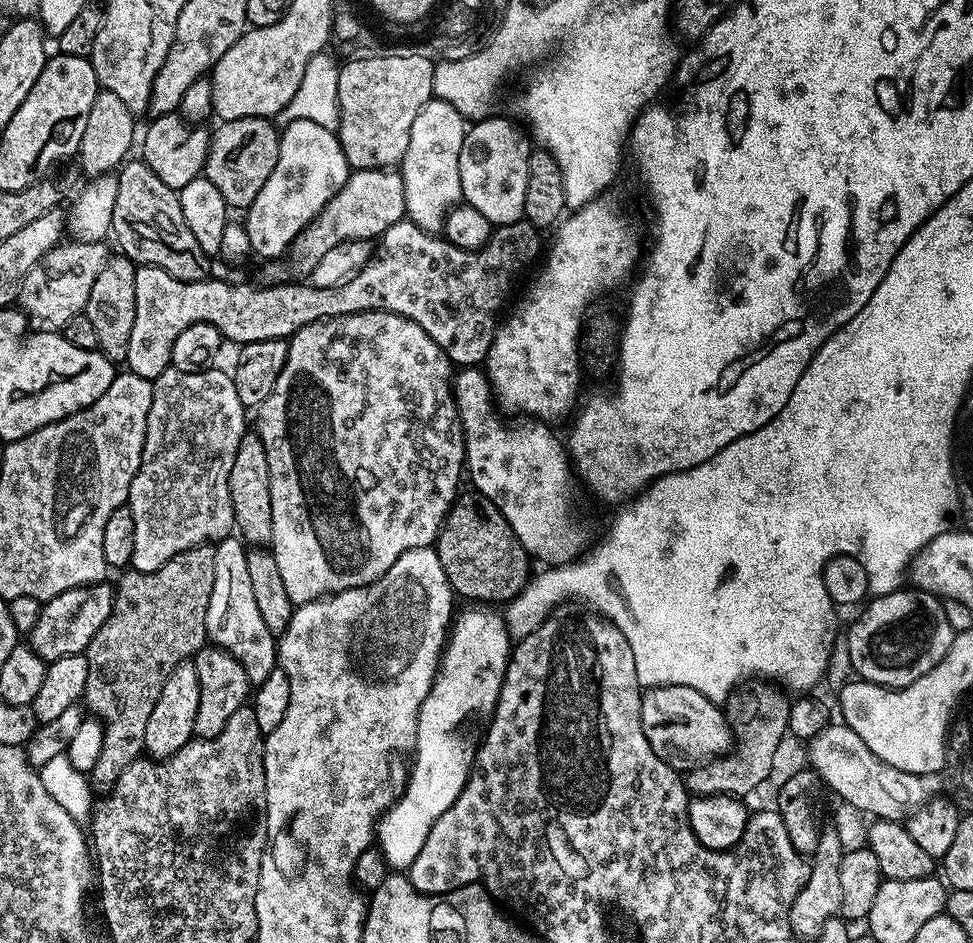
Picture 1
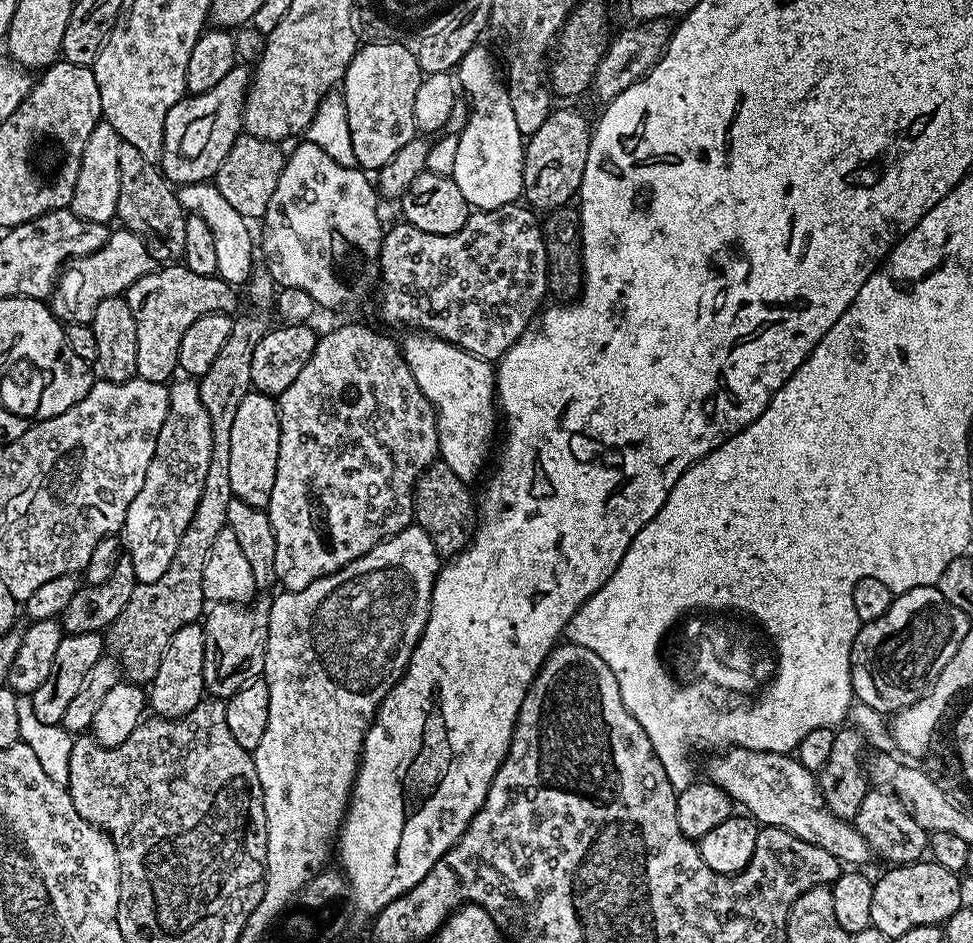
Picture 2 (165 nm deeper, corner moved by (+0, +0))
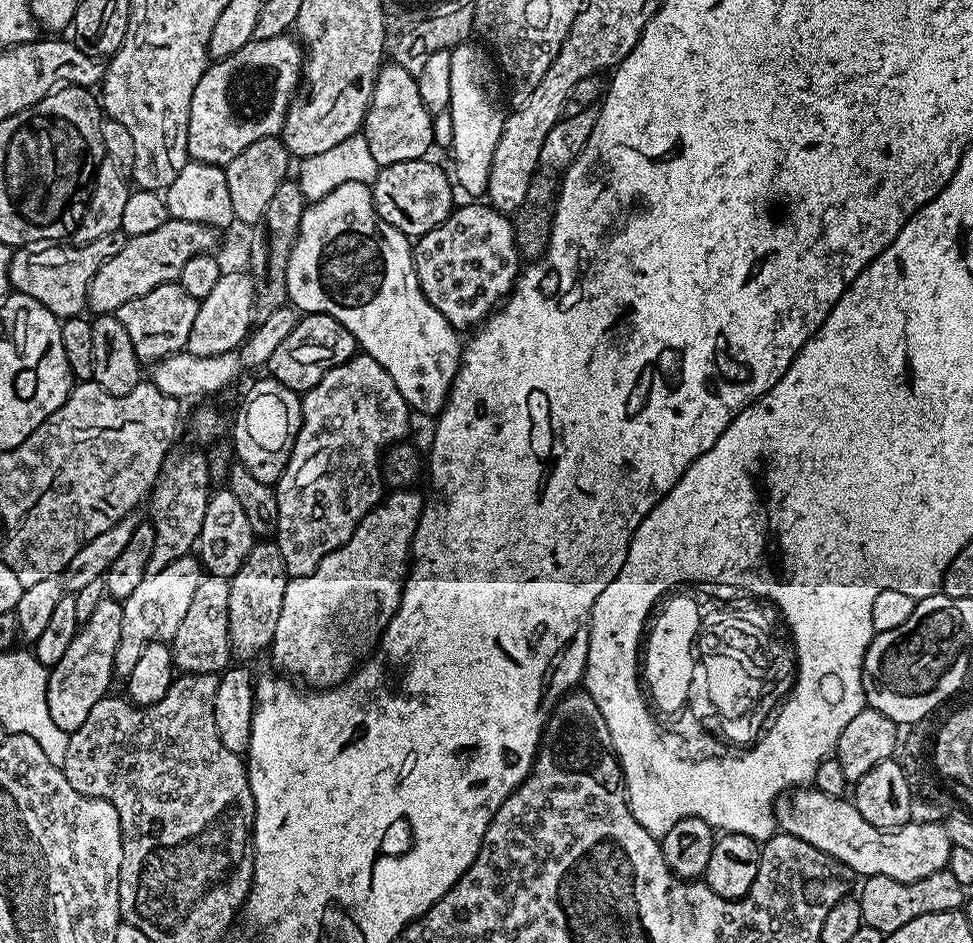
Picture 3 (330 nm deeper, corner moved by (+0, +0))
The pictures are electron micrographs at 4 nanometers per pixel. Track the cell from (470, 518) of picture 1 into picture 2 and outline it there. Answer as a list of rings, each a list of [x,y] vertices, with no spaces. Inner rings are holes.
[[[442,462],[431,464],[417,478],[412,493],[412,514],[415,523],[419,524],[426,534],[430,534],[430,542],[434,542],[437,553],[441,557],[451,558],[469,543],[470,537],[478,523],[478,504],[469,485],[450,466]]]

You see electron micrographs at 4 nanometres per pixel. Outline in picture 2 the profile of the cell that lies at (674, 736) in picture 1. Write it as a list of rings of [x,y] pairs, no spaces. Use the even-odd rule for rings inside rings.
[[[735,746],[721,751],[708,764],[707,779],[724,789],[724,793],[745,813],[765,828],[781,828],[802,842],[810,842],[839,860],[844,866],[864,866],[874,853],[858,834],[855,823],[842,820],[824,804],[817,773],[806,770],[795,755],[780,750],[755,752]]]

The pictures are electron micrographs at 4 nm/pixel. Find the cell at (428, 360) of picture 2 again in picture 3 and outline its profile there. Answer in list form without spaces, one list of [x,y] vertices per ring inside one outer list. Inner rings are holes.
[[[342,182],[342,186],[338,186],[338,190],[330,190],[330,194],[326,194],[321,200],[311,201],[305,207],[302,222],[298,226],[298,238],[294,242],[294,250],[290,250],[290,262],[286,266],[286,286],[291,307],[304,314],[321,312],[342,322],[342,326],[346,326],[346,330],[350,330],[350,334],[354,334],[363,355],[374,358],[374,362],[378,362],[378,366],[382,366],[382,370],[386,370],[386,374],[390,374],[390,378],[394,378],[394,386],[398,386],[398,394],[402,394],[402,398],[406,398],[409,409],[413,413],[421,412],[424,416],[435,418],[444,409],[444,404],[448,401],[448,392],[452,389],[452,382],[456,377],[456,371],[460,369],[462,339],[460,340],[461,333],[452,328],[450,322],[446,322],[446,318],[442,318],[442,314],[438,314],[438,310],[434,310],[434,306],[430,306],[426,294],[422,294],[416,267],[412,261],[412,249],[413,245],[410,243],[409,237],[403,236],[394,225],[380,217],[374,206],[372,189],[369,185],[362,182]]]

